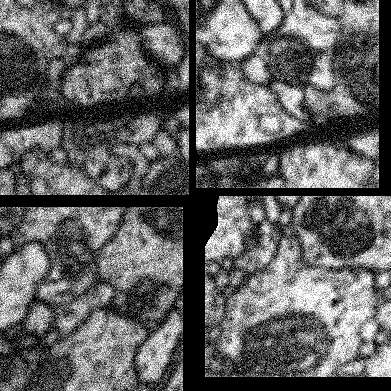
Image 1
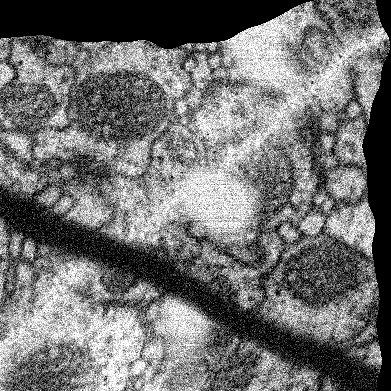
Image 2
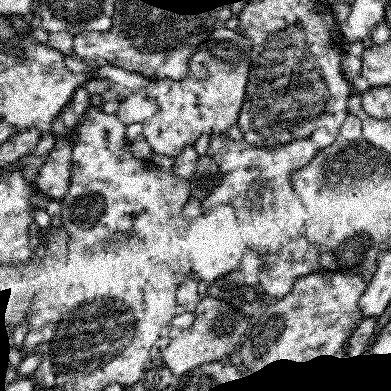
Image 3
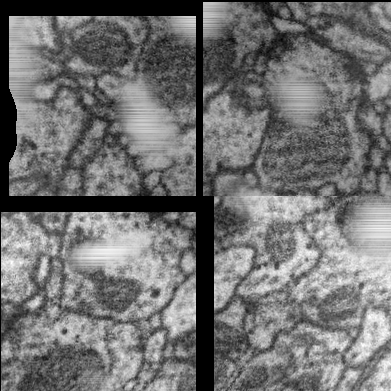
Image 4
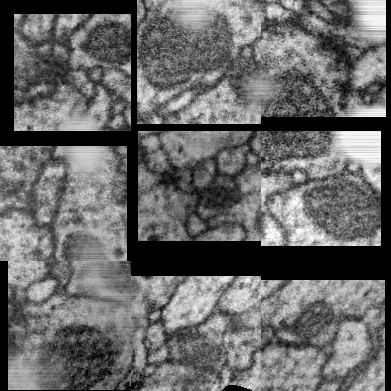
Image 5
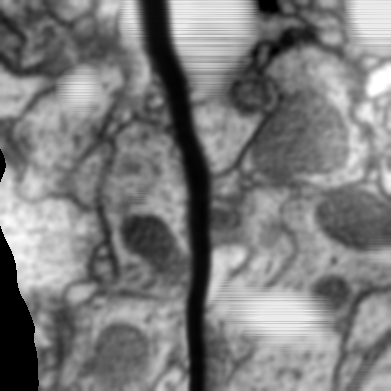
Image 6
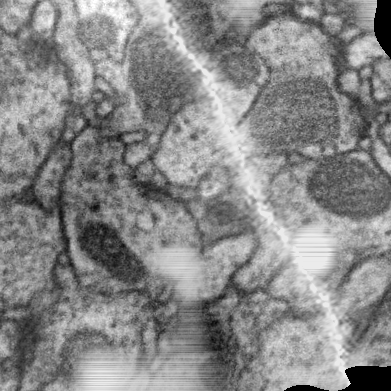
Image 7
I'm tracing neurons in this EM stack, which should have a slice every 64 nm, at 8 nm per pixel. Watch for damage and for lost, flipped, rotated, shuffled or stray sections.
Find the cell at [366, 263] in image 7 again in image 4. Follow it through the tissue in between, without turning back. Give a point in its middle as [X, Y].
[376, 333]

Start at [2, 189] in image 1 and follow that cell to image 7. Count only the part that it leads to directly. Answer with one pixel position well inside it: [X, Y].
[216, 182]

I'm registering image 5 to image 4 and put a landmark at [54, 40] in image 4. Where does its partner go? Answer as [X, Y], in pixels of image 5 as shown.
[58, 39]

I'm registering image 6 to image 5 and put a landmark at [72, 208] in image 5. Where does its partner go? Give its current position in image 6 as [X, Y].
[126, 191]

